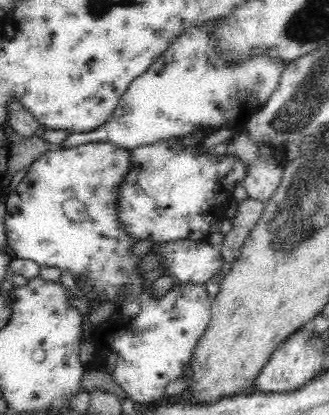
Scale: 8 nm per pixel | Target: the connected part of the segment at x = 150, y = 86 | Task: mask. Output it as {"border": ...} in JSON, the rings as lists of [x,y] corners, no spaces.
{"border":[[[217,16],[213,20],[191,24],[189,28],[181,30],[181,34],[171,40],[171,44],[153,60],[153,64],[149,64],[147,71],[129,84],[105,124],[91,132],[70,134],[61,148],[74,148],[90,143],[110,143],[130,152],[141,146],[153,146],[171,140],[182,141],[187,136],[193,136],[195,131],[205,131],[208,136],[221,128],[230,128],[233,135],[235,131],[243,130],[248,120],[261,112],[269,102],[281,82],[281,76],[288,63],[285,60],[275,61],[259,55],[226,60],[214,42],[214,30],[224,18],[225,16]]]}

